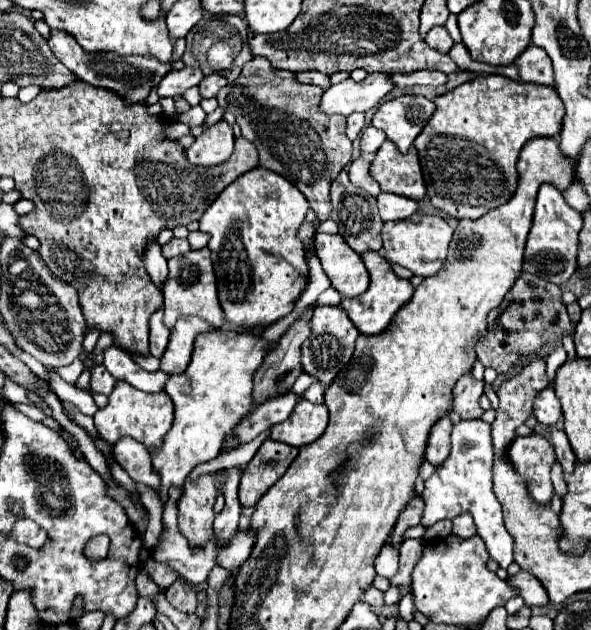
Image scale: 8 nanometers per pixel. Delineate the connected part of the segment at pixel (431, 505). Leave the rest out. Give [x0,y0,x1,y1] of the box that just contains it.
[422,420,514,568]

